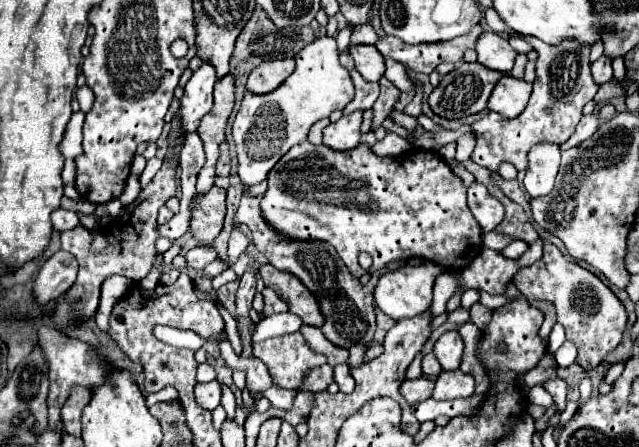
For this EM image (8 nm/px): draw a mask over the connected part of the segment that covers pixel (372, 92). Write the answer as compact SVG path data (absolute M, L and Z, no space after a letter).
M356 69L350 71L350 77L352 77L354 87L356 87L356 97L354 97L352 103L348 103L344 107L344 111L342 111L344 115L350 115L354 111L366 111L366 109L370 109L374 105L374 101L378 99L378 93L380 93L378 83L366 83Z

